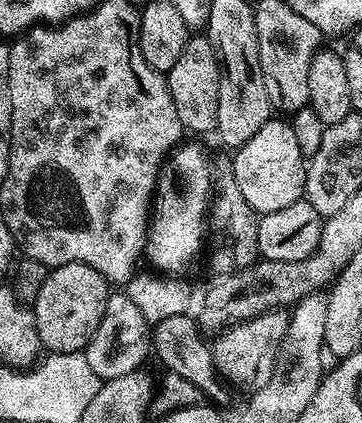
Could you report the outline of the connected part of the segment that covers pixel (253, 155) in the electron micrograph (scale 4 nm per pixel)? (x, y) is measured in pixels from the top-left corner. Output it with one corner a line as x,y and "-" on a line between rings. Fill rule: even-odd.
286,119
267,120
265,126
249,138
249,142
234,149
233,156
235,161
231,164
231,172
235,175
234,191
238,199
245,201
256,214
285,210
285,206
293,206
293,202
304,199
303,187
307,177
305,157

